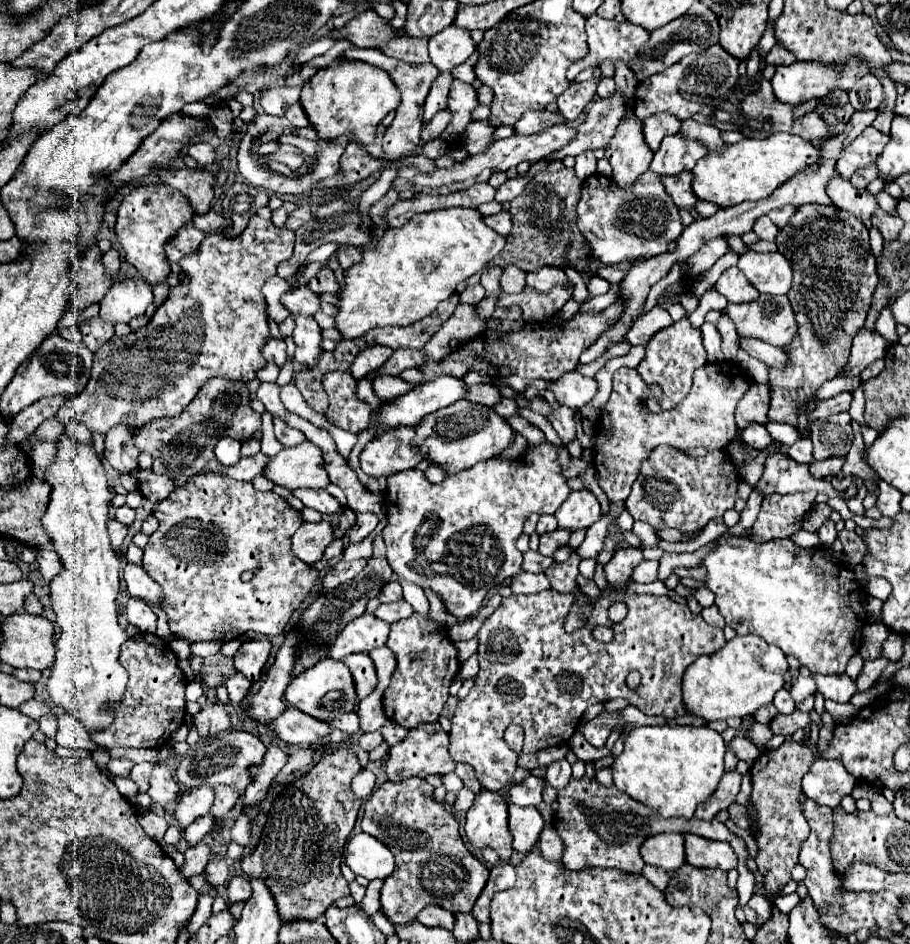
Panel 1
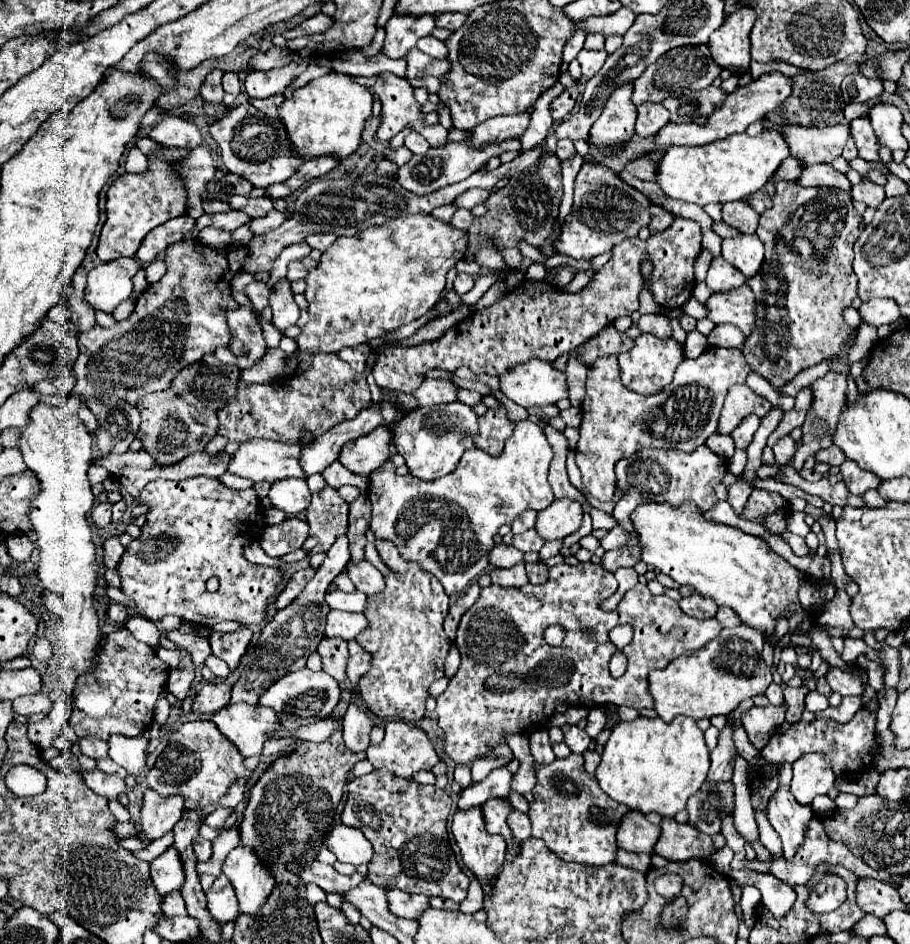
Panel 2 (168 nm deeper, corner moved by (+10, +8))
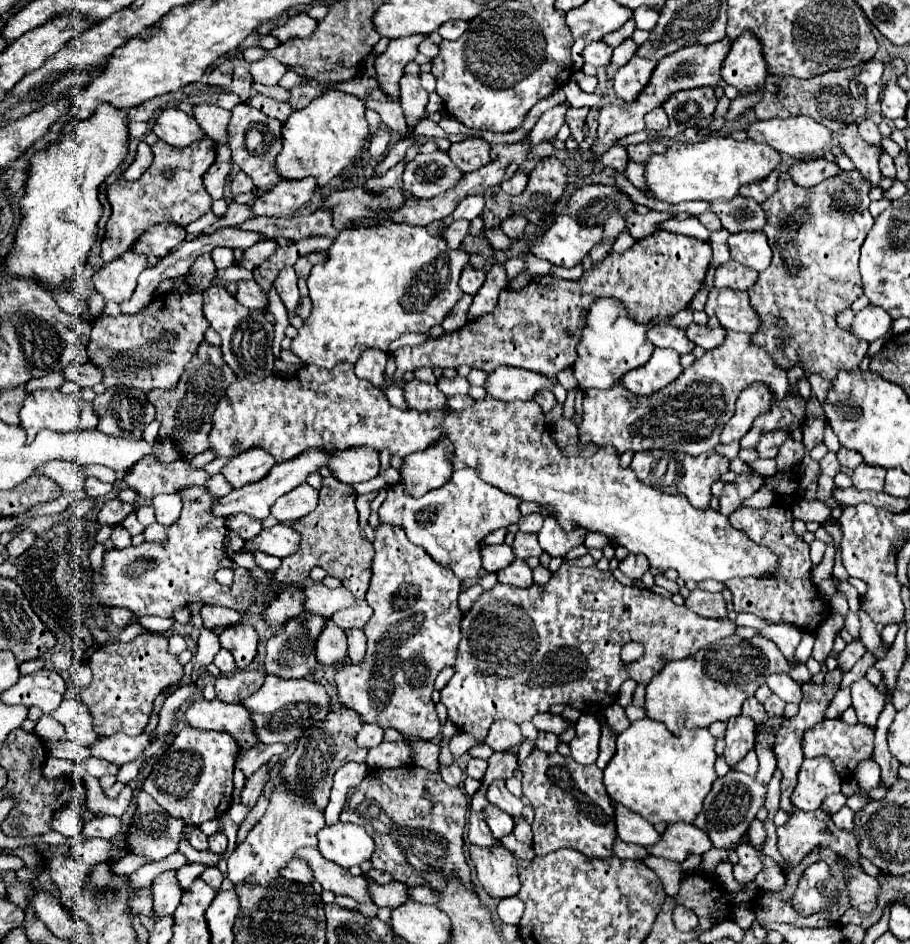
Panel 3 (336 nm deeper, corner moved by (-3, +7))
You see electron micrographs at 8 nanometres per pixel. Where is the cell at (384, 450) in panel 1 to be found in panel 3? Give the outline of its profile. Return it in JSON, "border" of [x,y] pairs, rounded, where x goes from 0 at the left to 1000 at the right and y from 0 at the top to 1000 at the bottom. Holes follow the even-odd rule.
{"border":[[[380,475],[378,479],[369,479],[369,483],[363,487],[360,496],[378,513],[400,511],[400,508],[407,508],[407,506],[415,504],[415,500],[418,500],[418,481],[409,479],[409,475]]]}

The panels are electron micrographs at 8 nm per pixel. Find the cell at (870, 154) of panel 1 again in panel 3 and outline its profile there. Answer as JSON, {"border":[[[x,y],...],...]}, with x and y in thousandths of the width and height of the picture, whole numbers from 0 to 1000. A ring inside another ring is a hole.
{"border":[[[888,123],[833,127],[822,136],[822,144],[829,150],[840,150],[875,169],[905,165],[905,161],[914,155],[912,138]]]}

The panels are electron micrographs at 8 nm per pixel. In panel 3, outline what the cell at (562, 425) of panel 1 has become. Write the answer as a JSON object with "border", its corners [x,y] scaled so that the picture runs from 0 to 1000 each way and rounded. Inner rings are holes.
{"border":[[[593,413],[593,417],[589,417],[587,424],[596,430],[598,436],[604,436],[611,430],[611,419],[604,413]]]}

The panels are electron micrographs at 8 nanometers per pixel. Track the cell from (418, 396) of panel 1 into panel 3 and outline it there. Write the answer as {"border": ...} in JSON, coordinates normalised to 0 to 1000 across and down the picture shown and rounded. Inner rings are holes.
{"border":[[[343,475],[343,479],[334,479],[334,483],[325,483],[316,489],[310,489],[310,492],[303,492],[303,496],[299,496],[299,500],[290,506],[290,508],[284,508],[284,511],[277,511],[277,513],[270,513],[268,517],[264,519],[257,519],[255,523],[242,528],[235,536],[233,536],[233,542],[237,547],[255,547],[255,544],[262,544],[262,542],[268,542],[273,547],[279,547],[284,551],[290,551],[297,547],[297,538],[299,534],[310,525],[314,523],[319,517],[325,517],[330,515],[340,502],[349,500],[354,494],[360,494],[360,487],[365,483],[360,483],[360,479],[347,479],[347,475]]]}

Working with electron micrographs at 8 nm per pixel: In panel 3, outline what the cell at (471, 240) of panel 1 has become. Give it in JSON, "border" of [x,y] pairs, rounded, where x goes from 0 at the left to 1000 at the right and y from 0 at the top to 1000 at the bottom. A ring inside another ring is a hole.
{"border":[[[396,239],[374,246],[360,267],[360,275],[356,280],[347,280],[338,292],[343,333],[334,339],[334,345],[321,360],[319,371],[334,386],[367,390],[371,383],[389,386],[402,369],[426,371],[429,362],[433,362],[442,354],[470,352],[475,345],[486,343],[490,333],[510,314],[503,297],[514,275],[514,267],[505,263],[497,265],[486,250],[475,250],[468,239]]]}

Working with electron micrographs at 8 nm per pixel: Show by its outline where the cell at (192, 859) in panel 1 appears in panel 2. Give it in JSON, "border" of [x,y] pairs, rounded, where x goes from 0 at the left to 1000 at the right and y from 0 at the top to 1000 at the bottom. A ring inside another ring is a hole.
{"border":[[[186,897],[177,908],[166,912],[166,933],[175,948],[184,948],[201,938],[201,914],[197,914],[197,906],[192,897]]]}

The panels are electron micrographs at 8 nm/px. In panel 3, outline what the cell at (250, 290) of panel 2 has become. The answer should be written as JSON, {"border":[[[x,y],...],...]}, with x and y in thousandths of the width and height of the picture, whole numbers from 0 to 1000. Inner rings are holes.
{"border":[[[268,297],[268,299],[262,299],[262,311],[259,311],[259,318],[275,326],[275,328],[290,328],[295,324],[295,316],[292,316],[292,309],[279,301],[279,297]]]}

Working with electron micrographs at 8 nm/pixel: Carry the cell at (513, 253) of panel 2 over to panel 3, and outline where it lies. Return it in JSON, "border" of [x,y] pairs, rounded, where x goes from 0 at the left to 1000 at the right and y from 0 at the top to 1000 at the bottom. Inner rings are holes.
{"border":[[[549,242],[536,244],[536,246],[532,246],[532,250],[534,250],[536,256],[538,256],[545,265],[549,265],[549,267],[558,267],[558,263],[560,263],[560,258],[563,258],[563,254],[560,254]]]}

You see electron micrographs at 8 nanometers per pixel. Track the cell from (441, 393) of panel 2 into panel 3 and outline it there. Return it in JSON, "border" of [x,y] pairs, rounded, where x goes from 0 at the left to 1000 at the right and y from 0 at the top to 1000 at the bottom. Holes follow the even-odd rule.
{"border":[[[457,400],[446,407],[444,419],[446,419],[448,430],[459,436],[492,432],[492,419],[488,419],[477,407],[468,407]]]}

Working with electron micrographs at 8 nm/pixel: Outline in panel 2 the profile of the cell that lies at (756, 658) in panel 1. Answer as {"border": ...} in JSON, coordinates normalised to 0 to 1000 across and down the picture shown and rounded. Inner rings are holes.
{"border":[[[821,662],[795,666],[790,671],[790,675],[786,675],[773,688],[768,688],[759,694],[751,694],[751,696],[742,698],[731,709],[715,711],[715,715],[713,715],[713,734],[718,738],[718,751],[722,753],[722,757],[731,766],[737,766],[740,760],[744,760],[744,757],[753,757],[753,760],[759,760],[759,762],[766,764],[766,762],[781,762],[786,757],[805,755],[816,740],[838,736],[841,728],[849,721],[845,704],[836,698],[836,690],[838,690],[838,671],[836,668],[830,668]]]}

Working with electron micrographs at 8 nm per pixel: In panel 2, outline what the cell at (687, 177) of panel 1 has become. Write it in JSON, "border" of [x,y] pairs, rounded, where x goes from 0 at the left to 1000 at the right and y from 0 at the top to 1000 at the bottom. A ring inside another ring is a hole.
{"border":[[[707,164],[707,166],[696,168],[693,173],[687,175],[687,179],[693,181],[700,190],[707,190],[707,192],[720,192],[720,171],[715,171],[713,164]]]}

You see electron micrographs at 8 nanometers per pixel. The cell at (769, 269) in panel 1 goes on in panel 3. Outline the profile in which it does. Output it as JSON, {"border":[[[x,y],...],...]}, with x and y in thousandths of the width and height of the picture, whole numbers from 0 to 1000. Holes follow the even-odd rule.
{"border":[[[811,246],[811,248],[802,248],[800,252],[800,261],[802,261],[802,269],[809,278],[837,288],[840,284],[844,284],[846,273],[848,273],[848,265],[844,261],[844,254],[840,250],[840,246]]]}

